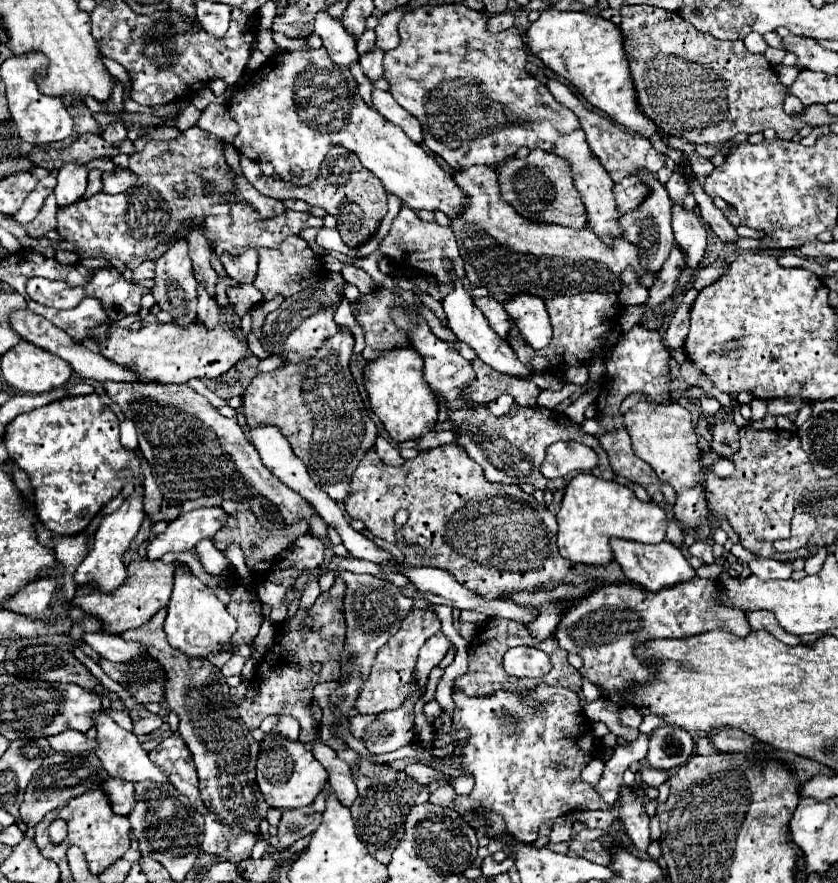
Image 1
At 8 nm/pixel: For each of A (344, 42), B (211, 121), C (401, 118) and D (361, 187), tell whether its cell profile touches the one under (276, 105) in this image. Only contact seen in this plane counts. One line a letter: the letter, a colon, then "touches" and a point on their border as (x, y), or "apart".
A: touches (332, 60)
B: touches (234, 121)
C: touches (396, 125)
D: touches (324, 158)

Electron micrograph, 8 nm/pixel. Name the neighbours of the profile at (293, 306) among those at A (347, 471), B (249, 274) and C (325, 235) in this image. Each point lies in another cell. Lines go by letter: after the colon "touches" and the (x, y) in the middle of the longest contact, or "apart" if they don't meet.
A: touches (315, 353)
B: apart
C: apart

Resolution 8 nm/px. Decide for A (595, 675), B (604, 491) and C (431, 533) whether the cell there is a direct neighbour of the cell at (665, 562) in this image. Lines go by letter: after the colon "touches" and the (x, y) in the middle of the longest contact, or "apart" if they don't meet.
A: touches (659, 589)
B: touches (629, 539)
C: touches (621, 568)

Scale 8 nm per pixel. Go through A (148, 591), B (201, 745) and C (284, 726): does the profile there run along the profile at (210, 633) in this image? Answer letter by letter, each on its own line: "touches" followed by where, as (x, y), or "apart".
A: touches (172, 586)
B: touches (180, 650)
C: apart

